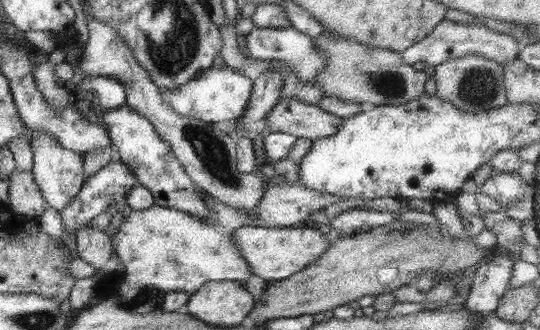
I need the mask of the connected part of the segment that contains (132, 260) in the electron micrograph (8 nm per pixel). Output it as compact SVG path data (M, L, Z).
M154 205L146 210L130 210L130 214L123 219L118 232L111 239L113 250L124 267L124 279L117 284L122 302L140 298L140 292L148 287L158 288L164 292L187 292L191 295L208 281L236 281L245 286L246 280L253 275L230 235L216 232L211 224L200 222L188 213Z

